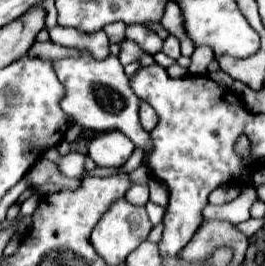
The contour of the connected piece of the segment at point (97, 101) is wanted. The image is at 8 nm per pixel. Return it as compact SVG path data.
M124 39L120 45L122 45L122 49L120 49L118 59L98 61L90 55L90 51L80 49L78 57L66 57L60 61L54 61L54 71L66 89L66 95L60 101L60 107L68 117L74 119L74 123L78 123L86 129L92 129L92 131L114 131L114 129L118 129L124 135L128 135L134 141L134 145L148 149L150 147L148 133L140 127L140 121L138 121L140 99L130 89L128 77L126 77L124 67L122 67L122 63L124 65L134 63L144 51L128 39Z

